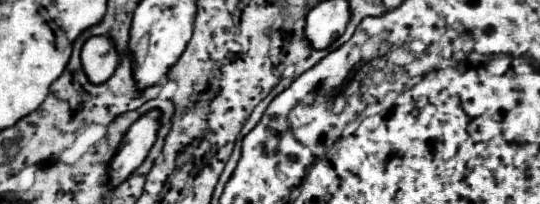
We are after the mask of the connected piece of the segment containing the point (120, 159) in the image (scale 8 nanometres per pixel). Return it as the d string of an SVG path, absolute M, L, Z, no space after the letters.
M148 111L138 121L134 121L132 127L126 131L126 137L122 139L120 149L110 165L110 185L122 183L146 159L150 147L156 141L160 117L162 111Z

